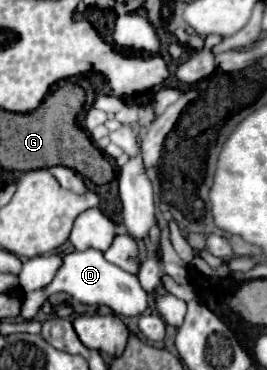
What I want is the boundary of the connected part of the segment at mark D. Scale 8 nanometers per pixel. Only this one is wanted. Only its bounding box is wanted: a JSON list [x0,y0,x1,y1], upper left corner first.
[20,250,148,320]

